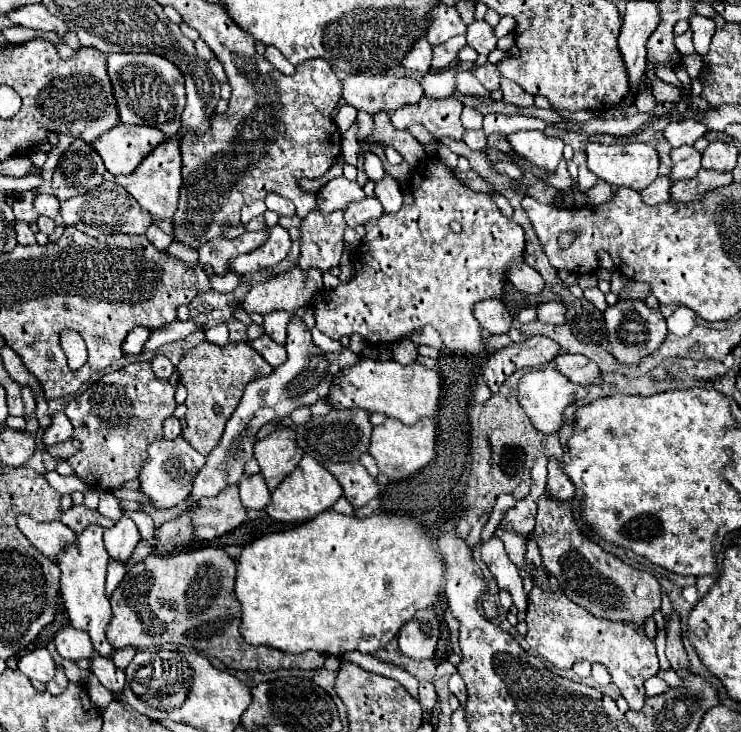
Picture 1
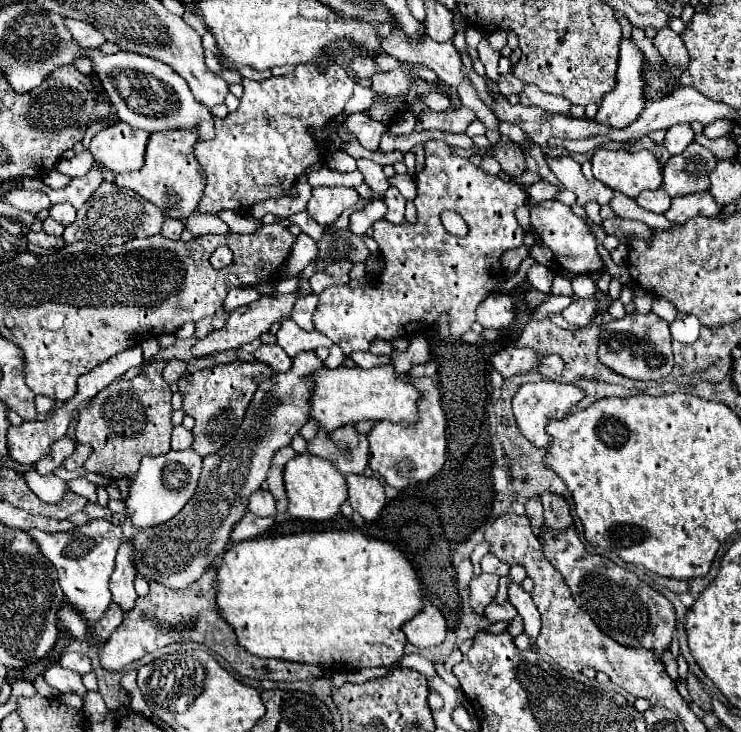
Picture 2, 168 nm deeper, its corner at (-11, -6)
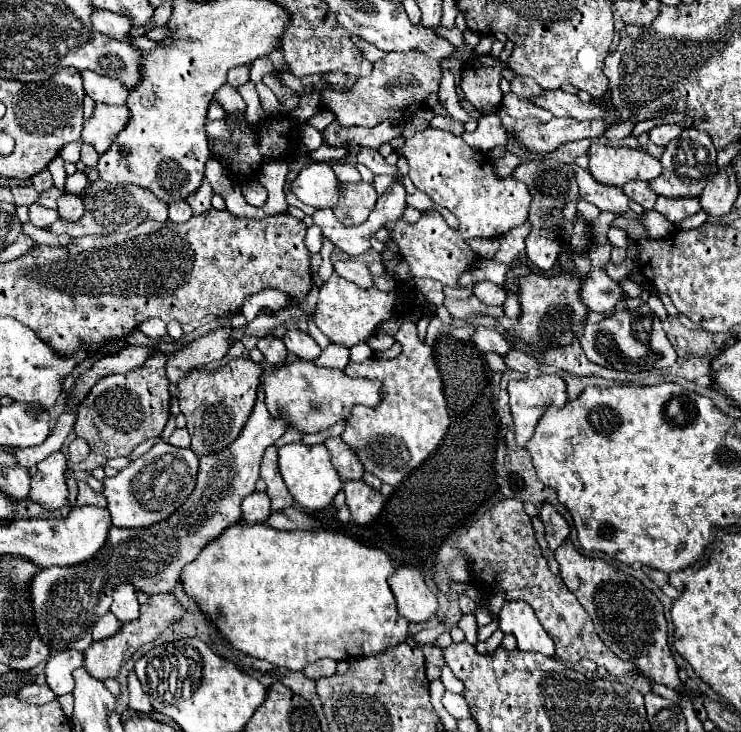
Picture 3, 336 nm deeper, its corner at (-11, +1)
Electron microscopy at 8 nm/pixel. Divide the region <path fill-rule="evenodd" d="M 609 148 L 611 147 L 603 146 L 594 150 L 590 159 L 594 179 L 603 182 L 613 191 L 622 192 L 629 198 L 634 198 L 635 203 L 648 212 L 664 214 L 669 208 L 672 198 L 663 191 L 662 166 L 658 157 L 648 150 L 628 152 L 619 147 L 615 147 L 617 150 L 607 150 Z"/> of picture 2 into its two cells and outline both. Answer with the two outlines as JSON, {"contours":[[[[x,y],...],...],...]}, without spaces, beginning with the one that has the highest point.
{"contours":[[[[603,146],[594,150],[590,159],[594,179],[603,182],[611,190],[622,192],[622,194],[634,199],[635,195],[641,191],[656,190],[656,188],[662,187],[662,166],[656,155],[648,150],[628,152],[619,147],[615,147],[617,150],[607,150],[609,148],[611,147]]],[[[659,187],[656,190],[644,190],[635,195],[635,203],[648,212],[656,214],[664,214],[671,204],[671,197],[664,193],[663,188]]]]}

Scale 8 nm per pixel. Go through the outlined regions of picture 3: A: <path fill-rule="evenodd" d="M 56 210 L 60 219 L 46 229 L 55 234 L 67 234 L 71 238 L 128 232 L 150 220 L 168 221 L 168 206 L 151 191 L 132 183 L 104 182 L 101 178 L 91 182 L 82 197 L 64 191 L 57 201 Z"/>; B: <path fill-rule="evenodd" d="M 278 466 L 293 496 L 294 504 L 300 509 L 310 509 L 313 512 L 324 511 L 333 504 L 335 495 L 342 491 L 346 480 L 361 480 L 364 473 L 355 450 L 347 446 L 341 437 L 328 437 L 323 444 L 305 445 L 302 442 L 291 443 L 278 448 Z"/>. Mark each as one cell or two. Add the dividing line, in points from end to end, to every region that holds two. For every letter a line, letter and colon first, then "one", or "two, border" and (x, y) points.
A: two, border (81, 197), (83, 205), (82, 216), (77, 220), (60, 218)
B: two, border (321, 444), (327, 449), (332, 465), (343, 482)

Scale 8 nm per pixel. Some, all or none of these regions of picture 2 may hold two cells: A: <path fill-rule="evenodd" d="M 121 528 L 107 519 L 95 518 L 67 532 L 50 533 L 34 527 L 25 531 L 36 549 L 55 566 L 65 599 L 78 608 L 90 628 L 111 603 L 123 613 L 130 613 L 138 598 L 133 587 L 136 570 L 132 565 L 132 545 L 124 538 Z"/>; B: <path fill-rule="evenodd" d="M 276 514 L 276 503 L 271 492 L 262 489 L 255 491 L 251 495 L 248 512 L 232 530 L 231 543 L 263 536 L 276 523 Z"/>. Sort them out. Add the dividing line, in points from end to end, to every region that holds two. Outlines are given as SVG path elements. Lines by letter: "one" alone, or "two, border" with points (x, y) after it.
A: two, border (124, 538), (115, 554), (114, 570), (109, 579), (110, 599), (112, 602)
B: two, border (248, 512), (255, 515), (273, 517)

